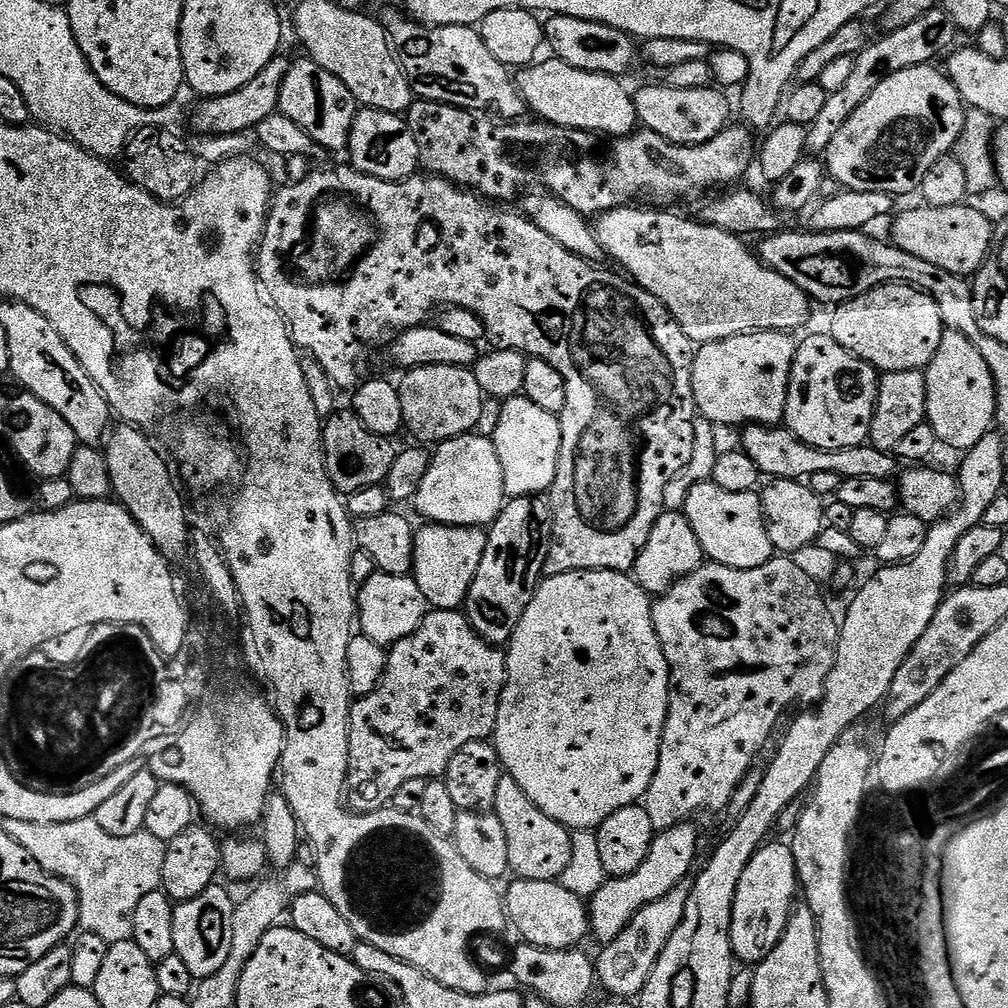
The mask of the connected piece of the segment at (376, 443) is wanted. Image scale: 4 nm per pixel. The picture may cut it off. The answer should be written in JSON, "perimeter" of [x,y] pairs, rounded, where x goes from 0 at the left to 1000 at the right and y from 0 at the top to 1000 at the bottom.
{"perimeter":[[[334,407],[324,414],[320,422],[321,461],[325,464],[325,473],[333,487],[338,490],[363,486],[363,482],[381,480],[387,470],[394,445],[389,444],[388,436],[371,431],[359,423],[353,410],[348,407]]]}

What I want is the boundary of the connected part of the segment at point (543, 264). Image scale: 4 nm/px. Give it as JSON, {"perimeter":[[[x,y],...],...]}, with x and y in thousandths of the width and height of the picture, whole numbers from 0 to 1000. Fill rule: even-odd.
{"perimeter":[[[348,165],[310,171],[303,179],[273,191],[266,208],[262,235],[258,237],[258,245],[253,251],[254,273],[258,275],[266,297],[282,313],[295,346],[311,353],[337,387],[357,384],[362,372],[361,356],[365,353],[365,344],[372,337],[379,336],[388,325],[390,330],[398,331],[405,325],[418,324],[424,318],[421,316],[432,308],[433,302],[461,306],[472,312],[480,320],[483,340],[488,340],[485,342],[489,346],[505,345],[525,355],[546,359],[546,363],[550,363],[550,367],[554,367],[562,379],[562,403],[554,410],[558,438],[552,473],[546,485],[549,503],[548,541],[544,544],[544,553],[540,559],[540,571],[589,565],[626,568],[637,542],[641,542],[641,534],[645,534],[645,526],[649,526],[649,518],[659,507],[661,482],[683,461],[685,450],[688,450],[688,423],[692,410],[688,399],[687,368],[691,342],[687,340],[681,327],[673,323],[661,303],[649,296],[649,292],[618,273],[615,275],[607,270],[598,270],[588,259],[579,258],[573,252],[562,248],[562,244],[554,244],[554,240],[550,240],[542,228],[534,228],[534,224],[519,209],[507,210],[504,206],[507,205],[497,204],[467,188],[461,188],[438,175],[414,173],[406,175],[404,179],[376,179]]]}

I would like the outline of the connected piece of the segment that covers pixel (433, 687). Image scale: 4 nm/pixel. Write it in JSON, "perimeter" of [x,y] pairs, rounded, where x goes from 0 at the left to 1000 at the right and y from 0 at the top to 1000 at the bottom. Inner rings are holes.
{"perimeter":[[[435,603],[426,606],[425,611],[421,614],[421,620],[415,625],[411,625],[411,629],[407,629],[395,638],[388,640],[384,644],[384,649],[385,660],[381,666],[379,677],[367,688],[363,688],[350,697],[349,707],[345,713],[343,798],[353,808],[374,806],[376,802],[388,799],[391,788],[395,788],[395,783],[403,776],[411,774],[426,775],[430,772],[439,771],[440,765],[446,760],[446,752],[450,752],[450,748],[454,748],[454,744],[458,744],[458,740],[462,740],[466,736],[484,734],[492,725],[496,693],[500,688],[500,679],[504,675],[504,657],[501,648],[493,640],[485,639],[483,635],[479,635],[459,606],[447,603]]]}

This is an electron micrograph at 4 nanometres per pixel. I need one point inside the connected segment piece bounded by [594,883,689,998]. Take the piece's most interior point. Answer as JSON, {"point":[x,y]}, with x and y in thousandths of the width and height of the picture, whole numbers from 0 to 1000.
{"point":[620,956]}

